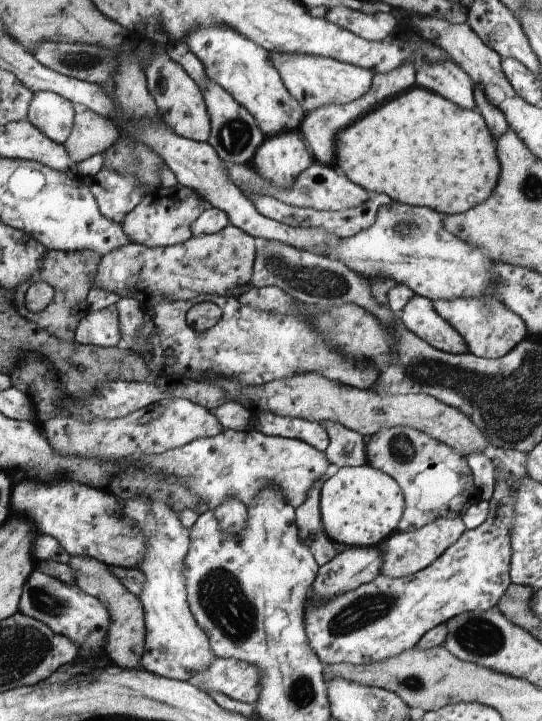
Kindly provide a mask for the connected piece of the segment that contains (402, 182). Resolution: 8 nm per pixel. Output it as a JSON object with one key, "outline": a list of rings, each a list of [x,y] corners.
{"outline":[[[415,86],[401,93],[395,98],[390,99],[384,105],[379,105],[372,113],[369,113],[360,121],[354,122],[348,129],[338,134],[337,137],[337,160],[335,165],[350,180],[364,187],[366,191],[387,195],[393,202],[408,204],[409,206],[429,207],[440,212],[444,216],[456,215],[470,211],[474,206],[481,205],[490,198],[490,194],[497,188],[501,178],[501,160],[497,156],[496,142],[493,132],[489,130],[488,124],[482,118],[480,112],[475,109],[468,110],[456,106],[454,102],[443,98],[441,95],[434,94],[422,87]]]}

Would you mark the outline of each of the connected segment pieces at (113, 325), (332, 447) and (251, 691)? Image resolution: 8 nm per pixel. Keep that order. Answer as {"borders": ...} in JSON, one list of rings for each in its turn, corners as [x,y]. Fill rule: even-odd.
{"borders":[[[[114,305],[89,312],[76,330],[75,341],[82,345],[117,347],[120,343],[120,324]]],[[[321,422],[321,424],[329,432],[329,449],[325,452],[330,463],[339,468],[360,467],[367,464],[367,438],[338,422]]],[[[222,656],[215,657],[211,666],[194,674],[189,682],[209,695],[214,690],[242,703],[256,703],[261,695],[259,668],[252,663]]]]}

